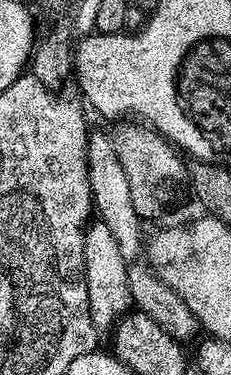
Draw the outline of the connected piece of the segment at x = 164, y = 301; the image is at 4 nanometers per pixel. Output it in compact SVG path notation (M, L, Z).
M96 131L88 134L88 178L92 202L99 220L104 221L107 227L110 227L110 232L121 248L122 255L128 263L132 263L128 266L128 273L133 306L139 312L150 315L150 319L154 319L154 323L158 323L158 327L162 327L166 335L170 335L178 342L188 343L188 340L202 329L194 311L190 311L182 295L178 295L178 291L162 283L162 279L158 279L158 275L153 273L147 264L135 265L134 263L139 257L141 260L146 249L146 232L144 233L143 229L145 226L142 224L141 217L134 211L134 202L130 199L130 182L126 179L126 171L122 163L118 163L116 142L109 134L108 137Z

